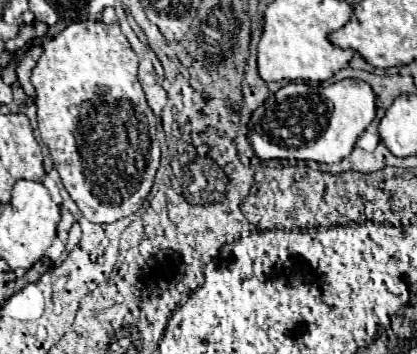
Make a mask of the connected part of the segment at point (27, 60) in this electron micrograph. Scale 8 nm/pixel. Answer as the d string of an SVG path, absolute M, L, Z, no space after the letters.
M25 54L25 58L23 58L23 60L19 62L19 66L17 66L17 76L19 76L21 88L23 88L25 94L31 96L31 98L35 98L35 88L31 86L31 80L29 80L33 68L35 68L35 60L31 58L31 54Z

